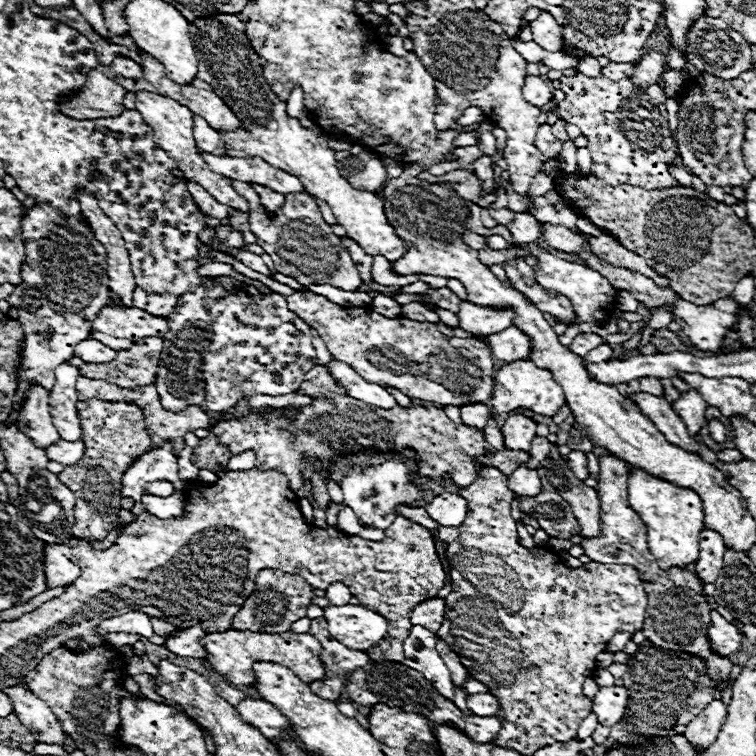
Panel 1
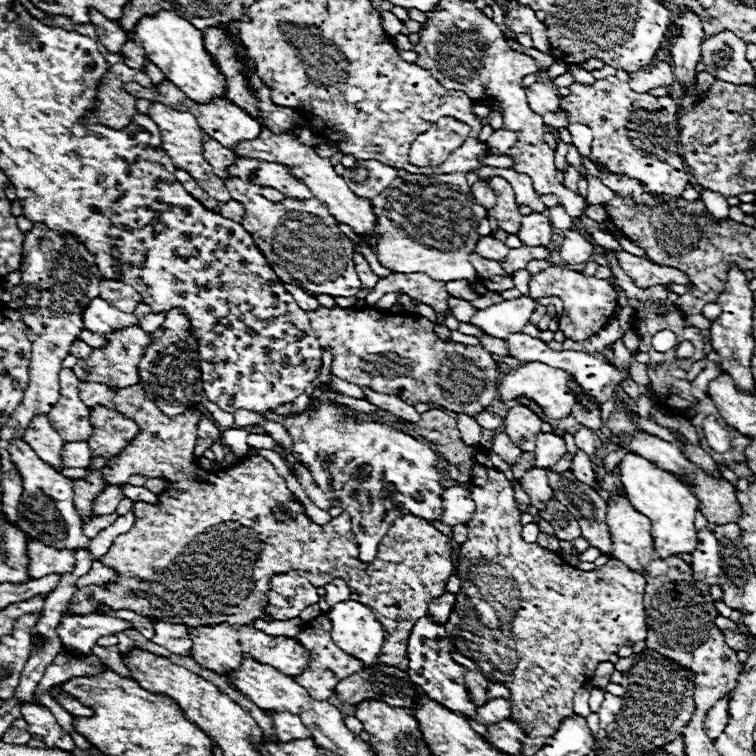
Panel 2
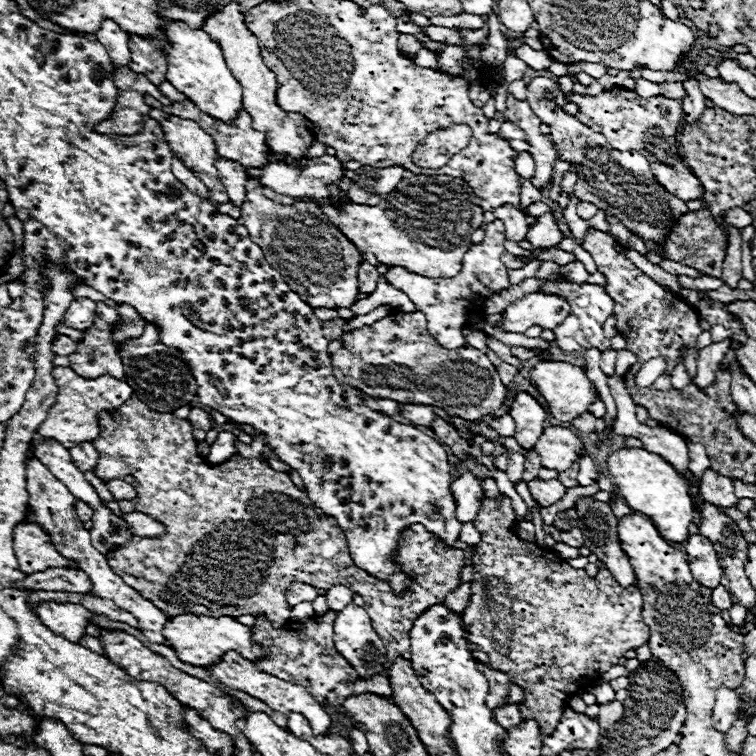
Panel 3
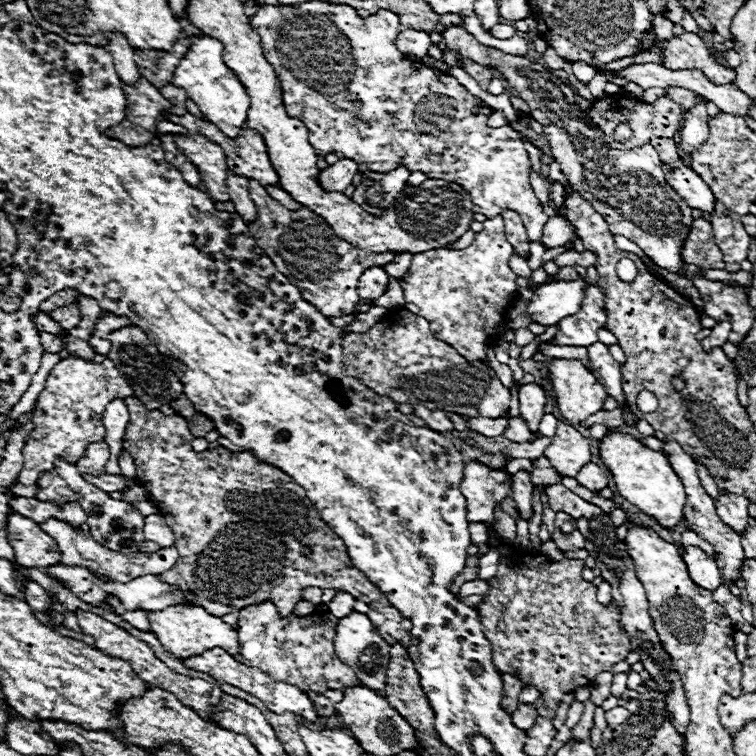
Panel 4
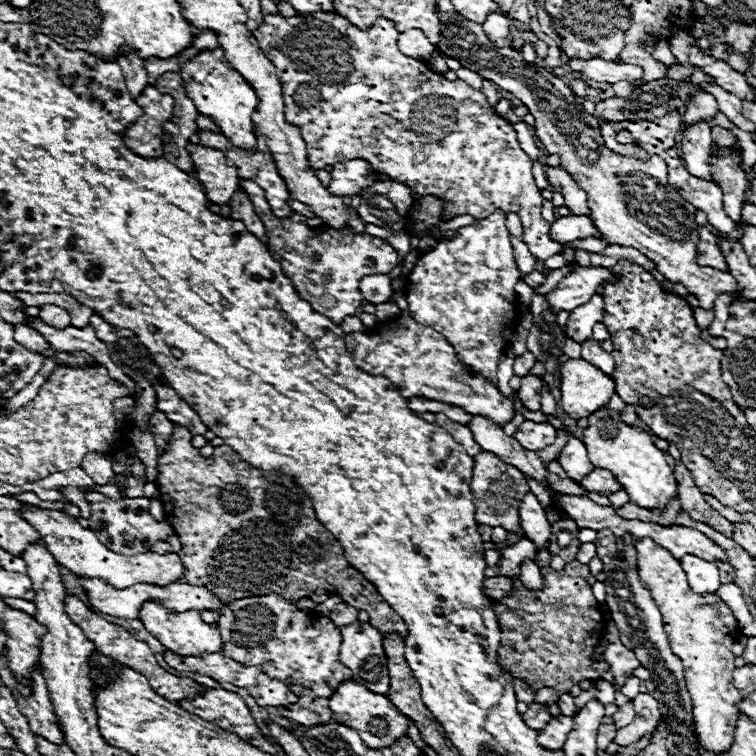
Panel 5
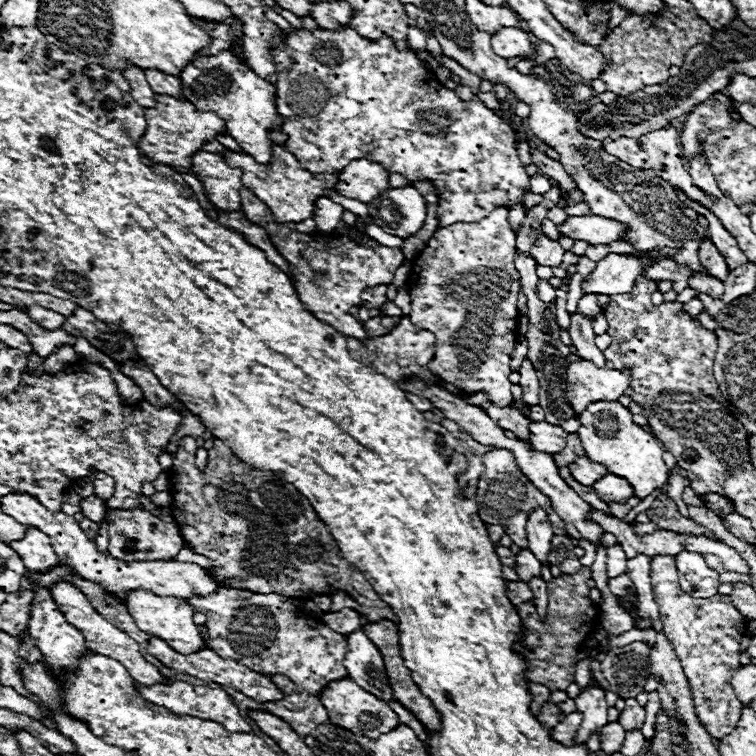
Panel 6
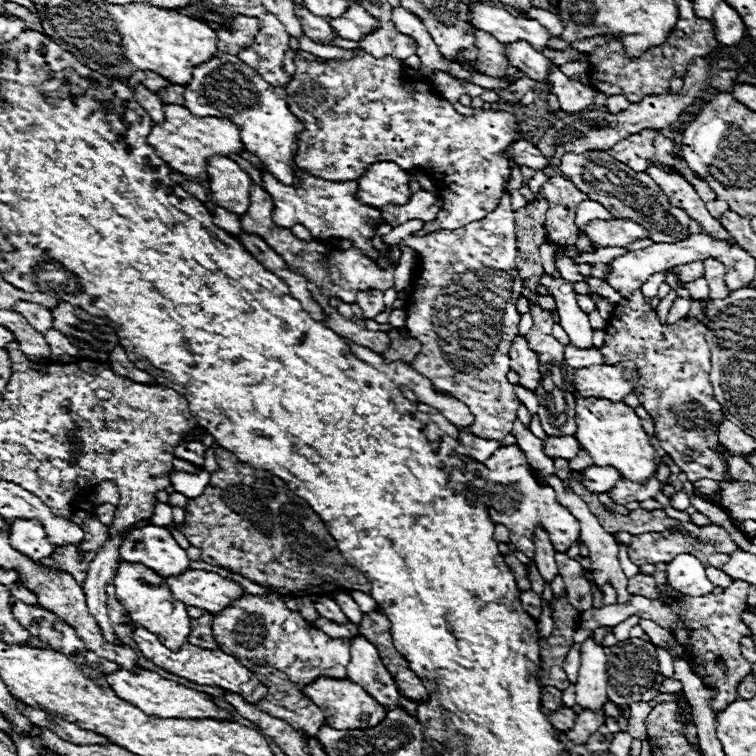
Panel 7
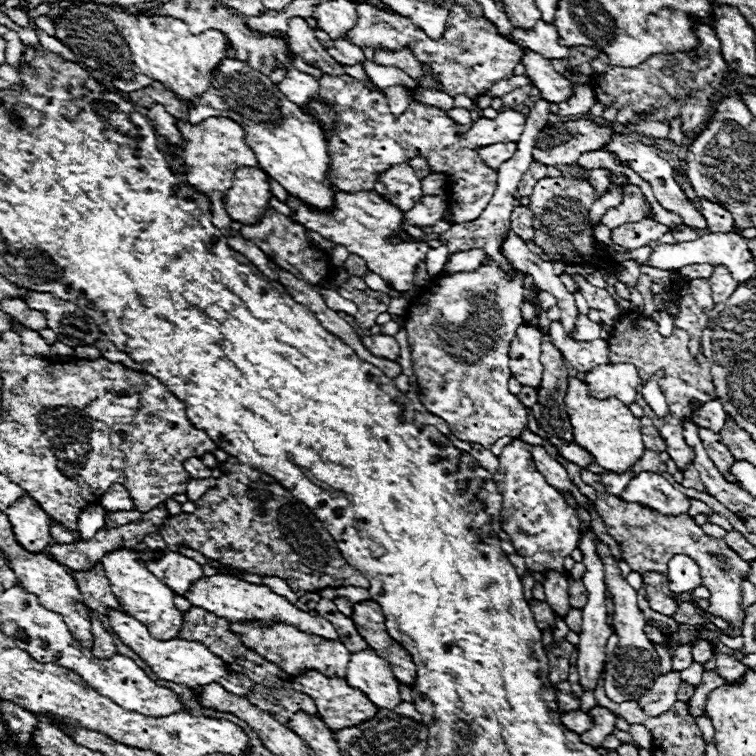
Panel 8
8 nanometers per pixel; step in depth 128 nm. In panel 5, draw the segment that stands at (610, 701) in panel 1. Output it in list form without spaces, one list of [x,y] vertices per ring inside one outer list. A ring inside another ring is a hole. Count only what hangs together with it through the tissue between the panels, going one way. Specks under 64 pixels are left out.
[[[628,702],[628,704],[624,704],[624,706],[618,708],[618,712],[612,716],[612,720],[614,720],[614,724],[618,728],[622,728],[622,726],[628,726],[634,720],[634,716],[636,716],[636,712],[632,708],[632,702]]]

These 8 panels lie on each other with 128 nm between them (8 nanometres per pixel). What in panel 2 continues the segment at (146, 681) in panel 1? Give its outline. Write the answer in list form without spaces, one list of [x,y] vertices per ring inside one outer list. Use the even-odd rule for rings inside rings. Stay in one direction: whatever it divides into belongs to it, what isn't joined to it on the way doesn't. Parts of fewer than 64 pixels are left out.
[[[95,645],[95,648],[92,648],[92,654],[94,653],[103,660],[106,666],[117,672],[117,674],[127,678],[132,678],[131,672],[123,662],[122,655],[117,645],[110,647]]]

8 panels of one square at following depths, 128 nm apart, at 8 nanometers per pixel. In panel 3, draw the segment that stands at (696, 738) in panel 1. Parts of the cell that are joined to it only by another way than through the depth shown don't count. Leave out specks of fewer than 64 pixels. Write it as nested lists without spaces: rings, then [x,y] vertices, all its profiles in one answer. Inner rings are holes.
[[[720,688],[716,694],[716,704],[712,710],[712,726],[720,732],[728,732],[732,728],[732,722],[736,720],[736,712],[740,708],[740,698],[734,690]]]

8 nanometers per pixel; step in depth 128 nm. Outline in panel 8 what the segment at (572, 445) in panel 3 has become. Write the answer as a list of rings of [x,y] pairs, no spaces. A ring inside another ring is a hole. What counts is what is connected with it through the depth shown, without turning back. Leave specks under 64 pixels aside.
[[[604,472],[600,474],[600,482],[604,486],[604,490],[608,494],[620,496],[622,490],[628,486],[628,482],[634,478],[634,472],[624,472],[624,474],[612,474],[612,472]]]

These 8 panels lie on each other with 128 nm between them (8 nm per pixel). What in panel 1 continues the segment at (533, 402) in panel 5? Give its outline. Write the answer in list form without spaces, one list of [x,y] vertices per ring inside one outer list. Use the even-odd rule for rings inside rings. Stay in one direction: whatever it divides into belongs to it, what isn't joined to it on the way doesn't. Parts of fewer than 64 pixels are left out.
[[[514,414],[502,424],[502,434],[504,434],[504,446],[508,450],[528,452],[532,438],[536,436],[536,422],[532,422],[522,414]]]

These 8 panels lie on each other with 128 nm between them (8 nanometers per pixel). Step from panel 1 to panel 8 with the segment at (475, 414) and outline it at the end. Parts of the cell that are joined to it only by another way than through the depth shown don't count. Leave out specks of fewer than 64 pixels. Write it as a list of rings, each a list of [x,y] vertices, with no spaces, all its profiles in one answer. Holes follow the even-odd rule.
[[[570,442],[568,446],[560,446],[560,448],[558,448],[558,454],[560,454],[562,458],[566,458],[568,462],[574,462],[574,464],[578,464],[578,466],[582,466],[582,468],[592,462],[592,456],[590,456],[586,450],[582,450],[578,444],[574,444],[574,442]]]

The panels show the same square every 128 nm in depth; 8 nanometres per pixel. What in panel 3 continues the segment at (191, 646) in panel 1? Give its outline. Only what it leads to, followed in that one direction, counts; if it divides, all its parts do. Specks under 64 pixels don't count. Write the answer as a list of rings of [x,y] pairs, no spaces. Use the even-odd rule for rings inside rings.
[[[28,456],[26,458],[28,464],[28,494],[30,494],[30,508],[32,508],[32,516],[26,516],[24,522],[36,522],[40,526],[44,526],[44,530],[48,530],[48,536],[52,538],[52,544],[56,546],[56,550],[60,550],[60,554],[64,554],[64,558],[68,560],[78,560],[80,568],[88,574],[90,582],[92,582],[92,592],[100,598],[112,600],[116,606],[124,608],[126,612],[134,614],[140,622],[140,628],[144,632],[144,636],[150,642],[158,642],[158,644],[166,644],[166,638],[162,634],[164,624],[168,622],[168,616],[160,614],[160,610],[156,606],[152,606],[148,600],[144,600],[134,588],[130,588],[106,562],[106,558],[90,544],[90,532],[82,526],[78,514],[76,514],[76,498],[70,494],[70,490],[50,474],[50,470],[38,460]]]

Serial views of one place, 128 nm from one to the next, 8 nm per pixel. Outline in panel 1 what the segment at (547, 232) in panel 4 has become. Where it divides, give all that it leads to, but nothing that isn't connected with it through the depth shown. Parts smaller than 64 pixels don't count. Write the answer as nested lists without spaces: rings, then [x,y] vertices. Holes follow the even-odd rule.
[[[516,212],[514,222],[506,226],[516,244],[538,244],[542,236],[540,222],[530,212]]]

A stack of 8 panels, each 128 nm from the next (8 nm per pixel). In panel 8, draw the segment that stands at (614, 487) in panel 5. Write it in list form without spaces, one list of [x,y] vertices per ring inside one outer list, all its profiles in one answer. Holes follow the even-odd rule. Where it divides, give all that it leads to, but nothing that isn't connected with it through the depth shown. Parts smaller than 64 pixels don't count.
[[[640,472],[628,484],[628,490],[620,494],[624,502],[640,502],[662,514],[684,514],[688,512],[690,498],[678,492],[664,476],[656,472]]]

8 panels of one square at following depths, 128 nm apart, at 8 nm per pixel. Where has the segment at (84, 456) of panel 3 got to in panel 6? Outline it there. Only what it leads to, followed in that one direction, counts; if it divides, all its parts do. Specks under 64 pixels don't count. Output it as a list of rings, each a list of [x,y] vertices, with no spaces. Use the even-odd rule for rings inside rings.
[[[92,470],[92,474],[88,474],[88,478],[92,480],[92,484],[94,484],[94,494],[96,494],[98,498],[102,498],[102,500],[112,498],[112,494],[114,494],[114,478],[112,478],[112,476],[108,476],[108,474],[104,474],[104,472]]]

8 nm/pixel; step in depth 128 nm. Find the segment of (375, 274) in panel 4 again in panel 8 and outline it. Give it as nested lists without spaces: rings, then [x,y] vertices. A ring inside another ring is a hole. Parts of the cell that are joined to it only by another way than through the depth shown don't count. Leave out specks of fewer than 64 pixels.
[[[356,276],[348,278],[338,288],[338,292],[358,306],[358,312],[354,318],[356,318],[358,326],[362,326],[362,328],[372,328],[376,324],[376,316],[386,312],[386,308],[390,304],[388,294],[368,288],[366,282],[362,278],[356,278]]]

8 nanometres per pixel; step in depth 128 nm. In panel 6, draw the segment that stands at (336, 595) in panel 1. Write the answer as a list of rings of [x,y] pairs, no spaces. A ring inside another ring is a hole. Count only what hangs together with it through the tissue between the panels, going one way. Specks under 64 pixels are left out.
[[[344,608],[340,612],[328,612],[322,616],[322,622],[328,624],[338,634],[352,634],[360,628],[360,614],[352,608]]]

